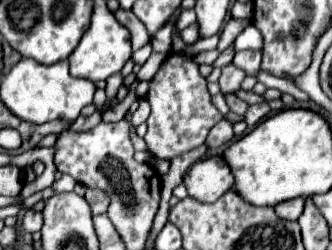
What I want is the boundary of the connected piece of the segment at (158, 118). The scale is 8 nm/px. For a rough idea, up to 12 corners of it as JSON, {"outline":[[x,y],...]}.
{"outline":[[170,54],[146,94],[156,158],[204,144],[222,114],[192,56]]}

